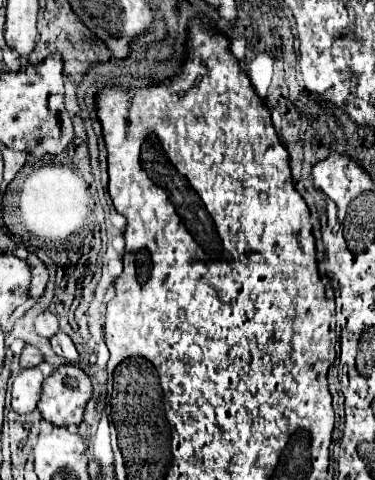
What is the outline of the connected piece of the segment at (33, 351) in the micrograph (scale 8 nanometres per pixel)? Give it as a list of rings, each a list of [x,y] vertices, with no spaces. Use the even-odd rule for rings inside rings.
[[[26,345],[26,347],[22,349],[20,367],[38,367],[42,361],[44,361],[44,357],[42,357],[42,353],[40,353],[36,347]]]

